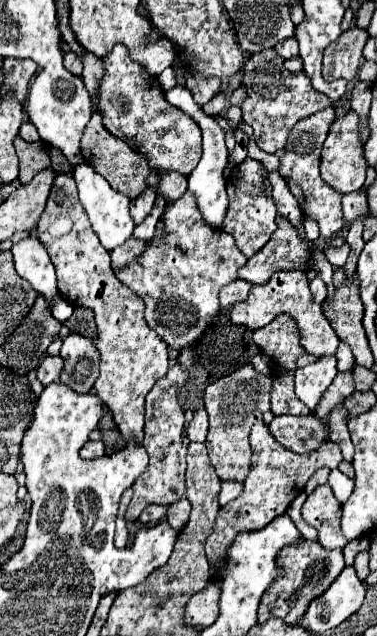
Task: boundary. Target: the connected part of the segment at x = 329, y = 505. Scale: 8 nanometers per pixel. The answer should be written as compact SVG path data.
M328 483L316 487L308 495L308 499L302 505L302 517L308 525L312 525L318 531L317 541L325 549L338 549L346 543L340 529L342 507L336 501L332 487Z

